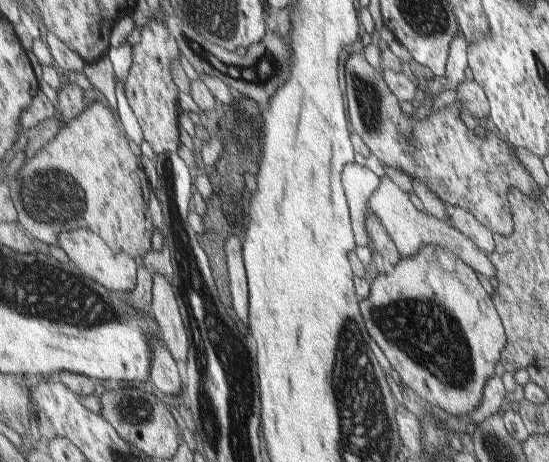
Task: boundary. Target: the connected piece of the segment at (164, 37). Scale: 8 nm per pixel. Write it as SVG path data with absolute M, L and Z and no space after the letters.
M155 16L141 31L141 40L134 46L132 66L125 83L125 95L141 125L144 139L157 155L181 153L184 139L181 131L179 86L172 72L174 61L182 54L178 39Z

